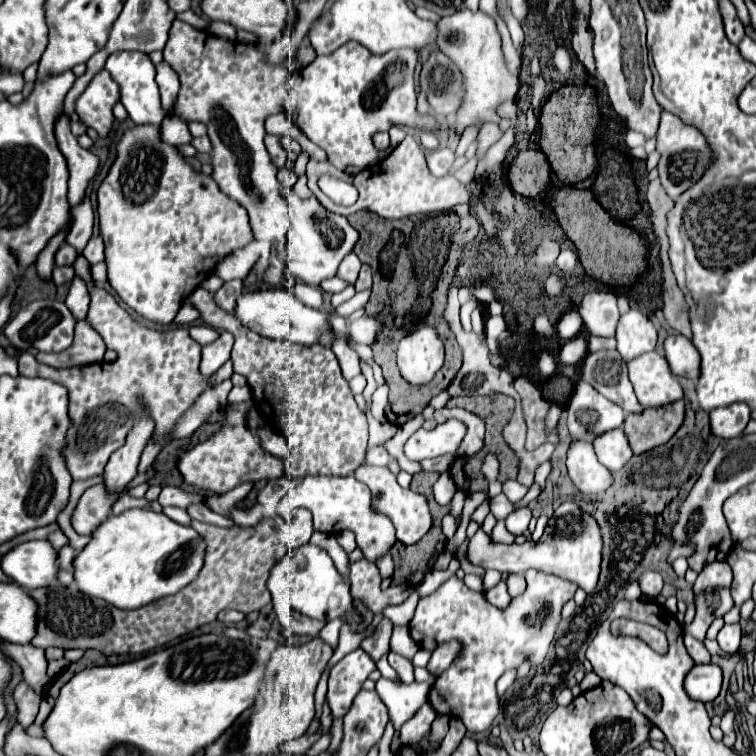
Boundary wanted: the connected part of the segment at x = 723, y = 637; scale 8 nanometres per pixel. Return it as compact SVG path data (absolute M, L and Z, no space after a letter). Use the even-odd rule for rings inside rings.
M725 624L717 636L717 642L725 652L735 654L741 646L741 626L739 624Z

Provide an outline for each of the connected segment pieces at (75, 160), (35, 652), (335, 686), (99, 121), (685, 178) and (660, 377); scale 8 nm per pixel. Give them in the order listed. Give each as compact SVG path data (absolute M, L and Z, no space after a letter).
M59 112L57 120L55 120L55 138L57 138L57 146L59 146L61 154L65 156L67 164L69 164L69 172L71 172L71 178L69 178L69 204L75 206L83 200L85 188L97 172L99 160L89 150L81 148L77 144L77 138L69 130L69 118L67 118L65 112Z
M5 642L3 648L7 648L11 661L21 667L24 681L37 693L44 693L51 683L47 676L48 662L45 650L32 644L11 644L11 642Z
M361 648L347 654L331 668L327 704L335 718L343 718L345 712L349 712L353 698L357 696L363 682L369 678L373 670L373 660Z
M99 72L77 100L75 112L79 114L85 126L91 126L101 136L107 136L113 124L111 108L117 100L119 100L117 82L107 72Z
M671 112L661 114L661 124L657 132L657 150L661 152L661 160L657 166L659 176L667 194L673 200L677 200L697 180L701 180L701 176L713 164L713 148L709 148L709 142L705 140L705 136L691 124L685 124L679 116L673 116Z
M657 352L641 354L639 358L631 360L627 366L635 394L645 408L665 406L683 400L683 390L677 378L673 376L665 356Z

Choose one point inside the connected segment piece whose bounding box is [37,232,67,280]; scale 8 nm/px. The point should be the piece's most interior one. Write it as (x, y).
(45, 261)

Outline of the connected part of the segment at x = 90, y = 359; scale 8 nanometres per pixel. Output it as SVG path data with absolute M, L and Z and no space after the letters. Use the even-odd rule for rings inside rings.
M77 322L75 326L75 340L73 344L59 352L59 354L47 354L39 352L36 355L40 363L53 366L53 368L73 368L73 366L87 366L101 362L105 356L105 342L103 338L85 322Z

